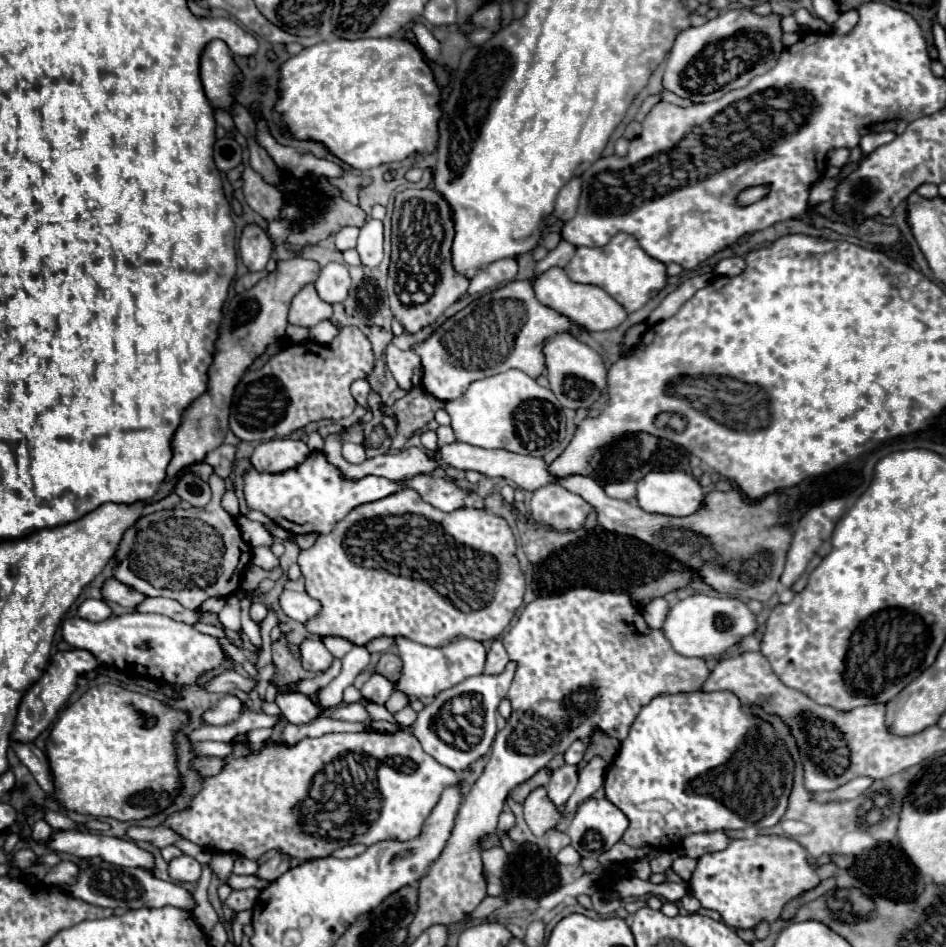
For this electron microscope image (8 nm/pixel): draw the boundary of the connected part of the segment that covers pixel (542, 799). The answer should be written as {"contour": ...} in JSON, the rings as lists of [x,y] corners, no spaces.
{"contour":[[[535,788],[523,802],[523,810],[525,810],[525,822],[537,838],[541,838],[547,830],[555,828],[561,820],[561,812],[547,798],[545,788]]]}

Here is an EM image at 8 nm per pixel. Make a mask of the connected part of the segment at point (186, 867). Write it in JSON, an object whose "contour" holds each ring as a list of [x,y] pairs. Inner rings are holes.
{"contour":[[[179,856],[169,862],[169,876],[175,882],[197,882],[201,876],[201,864],[191,856]]]}

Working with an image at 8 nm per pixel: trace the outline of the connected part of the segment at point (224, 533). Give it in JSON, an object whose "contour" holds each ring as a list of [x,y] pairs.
{"contour":[[[213,474],[209,478],[209,486],[211,486],[213,496],[207,506],[189,508],[189,510],[181,510],[181,508],[159,510],[159,512],[141,516],[133,526],[129,526],[115,552],[115,560],[119,560],[119,562],[113,568],[113,578],[139,590],[145,596],[173,598],[189,610],[197,610],[201,606],[201,602],[205,602],[211,596],[223,598],[223,596],[233,594],[239,588],[243,568],[251,560],[251,550],[249,550],[249,544],[241,538],[235,518],[231,514],[227,514],[219,504],[221,496],[225,494],[225,482]]]}

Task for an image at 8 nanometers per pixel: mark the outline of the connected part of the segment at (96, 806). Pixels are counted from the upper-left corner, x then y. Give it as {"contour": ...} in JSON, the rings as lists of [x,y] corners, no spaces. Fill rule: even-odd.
{"contour":[[[97,684],[91,686],[81,698],[69,704],[59,720],[55,720],[49,738],[45,740],[45,754],[49,762],[49,770],[53,776],[53,794],[61,808],[69,812],[89,814],[95,818],[111,816],[115,820],[139,820],[151,816],[159,810],[165,810],[179,788],[179,772],[175,768],[175,754],[173,754],[173,734],[181,730],[187,722],[187,714],[173,710],[161,704],[155,698],[145,694],[129,692],[117,684]],[[139,710],[157,716],[157,724],[153,728],[141,726]]]}

